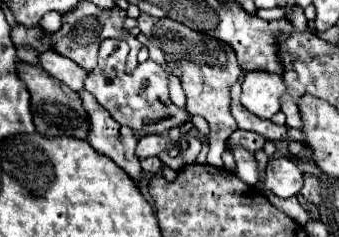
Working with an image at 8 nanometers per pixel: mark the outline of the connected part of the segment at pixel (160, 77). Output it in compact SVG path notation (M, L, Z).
M107 39L99 45L97 67L87 75L85 89L111 113L119 125L127 125L141 133L167 133L171 127L181 127L189 113L179 109L169 99L169 77L161 65L147 59L139 63L131 73L125 71L129 47L125 41Z

